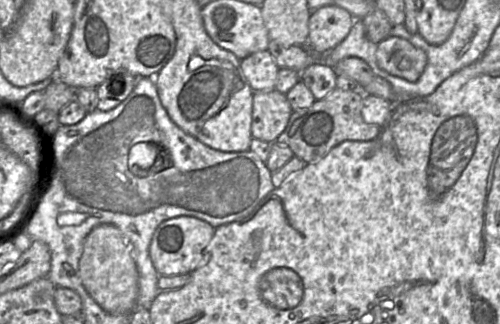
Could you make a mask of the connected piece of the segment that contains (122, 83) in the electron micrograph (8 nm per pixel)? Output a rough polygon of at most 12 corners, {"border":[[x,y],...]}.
{"border":[[118,69],[97,88],[96,109],[110,111],[133,91],[140,77]]}

